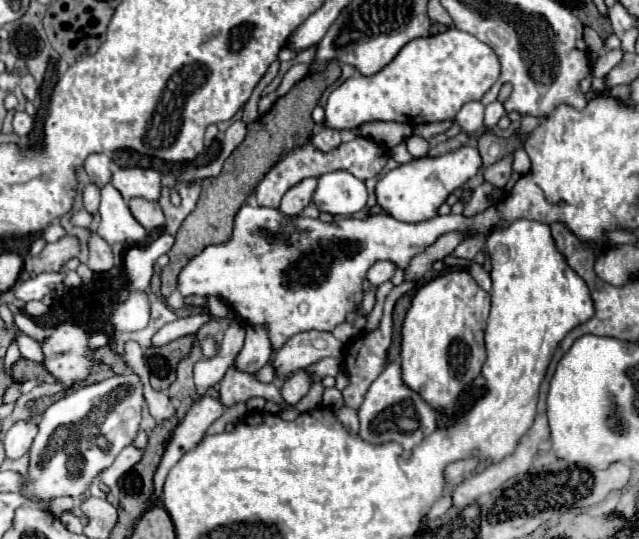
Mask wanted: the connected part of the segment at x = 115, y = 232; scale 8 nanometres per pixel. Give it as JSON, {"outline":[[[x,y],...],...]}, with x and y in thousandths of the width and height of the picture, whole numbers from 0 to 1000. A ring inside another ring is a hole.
{"outline":[[[166,341],[160,349],[156,416],[150,434],[160,438],[172,456],[178,453],[210,456],[225,449],[228,442],[228,427],[203,397],[200,378],[194,375],[194,367],[185,360],[185,353],[175,341]]]}

